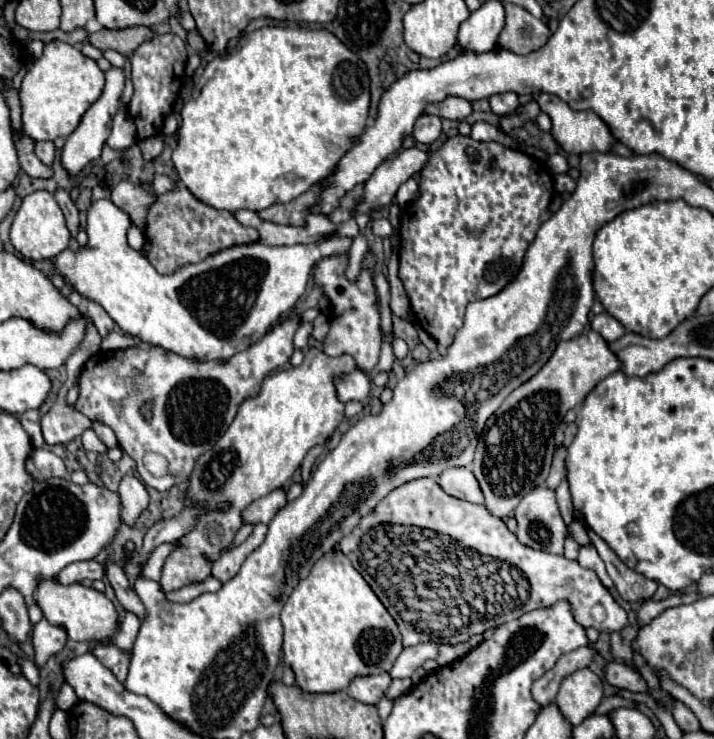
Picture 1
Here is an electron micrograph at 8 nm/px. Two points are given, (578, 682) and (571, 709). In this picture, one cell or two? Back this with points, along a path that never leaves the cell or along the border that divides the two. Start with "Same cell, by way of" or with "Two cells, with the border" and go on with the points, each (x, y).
Same cell, by way of (575, 711)

